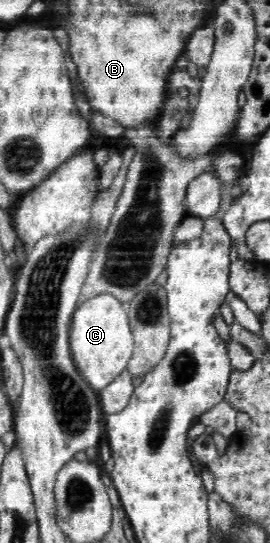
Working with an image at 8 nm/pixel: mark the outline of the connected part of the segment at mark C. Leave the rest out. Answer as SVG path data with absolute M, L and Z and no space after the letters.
M108 293L80 302L71 324L71 350L76 369L93 389L106 388L127 370L135 348L135 338L122 301Z

